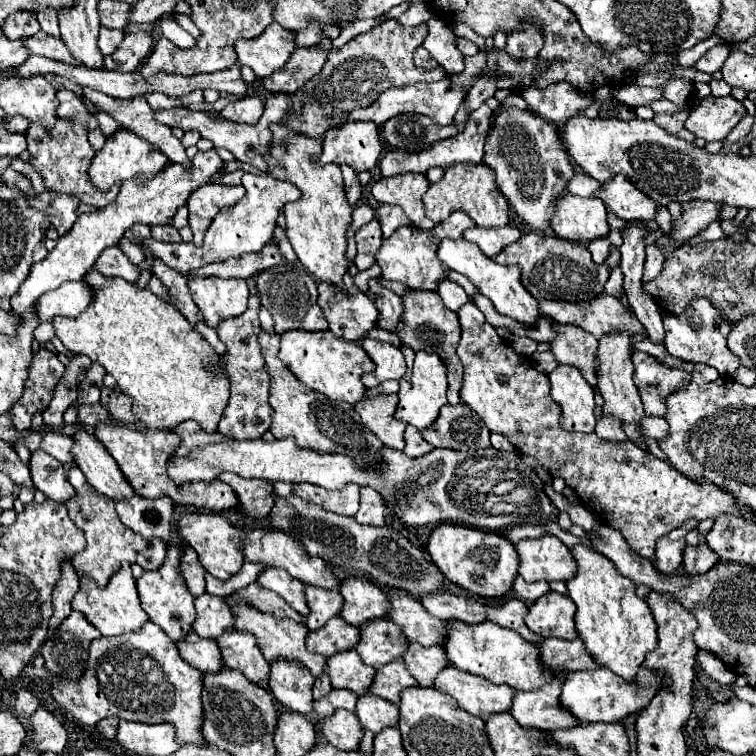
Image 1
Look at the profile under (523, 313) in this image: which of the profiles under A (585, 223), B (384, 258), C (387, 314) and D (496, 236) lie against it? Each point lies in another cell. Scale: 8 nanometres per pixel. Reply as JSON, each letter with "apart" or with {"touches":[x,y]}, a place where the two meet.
{"A":"apart","B":{"touches":[438,247]},"C":"apart","D":{"touches":[478,246]}}

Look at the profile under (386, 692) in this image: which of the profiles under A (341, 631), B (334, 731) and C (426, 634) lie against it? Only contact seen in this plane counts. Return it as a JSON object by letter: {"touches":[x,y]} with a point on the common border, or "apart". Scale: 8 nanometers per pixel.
{"A":"apart","B":"apart","C":"apart"}

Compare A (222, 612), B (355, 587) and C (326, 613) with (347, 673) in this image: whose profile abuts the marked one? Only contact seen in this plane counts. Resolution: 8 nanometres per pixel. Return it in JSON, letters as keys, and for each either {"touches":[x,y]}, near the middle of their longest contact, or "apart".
{"A":"apart","B":"apart","C":"apart"}

